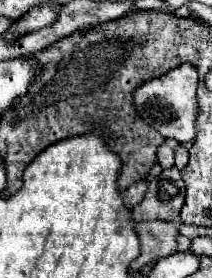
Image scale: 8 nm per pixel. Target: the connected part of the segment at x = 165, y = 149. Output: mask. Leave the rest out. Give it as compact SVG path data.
M166 139L160 149L158 149L158 163L164 167L164 169L170 169L174 167L174 151L180 147L178 141L174 139Z

